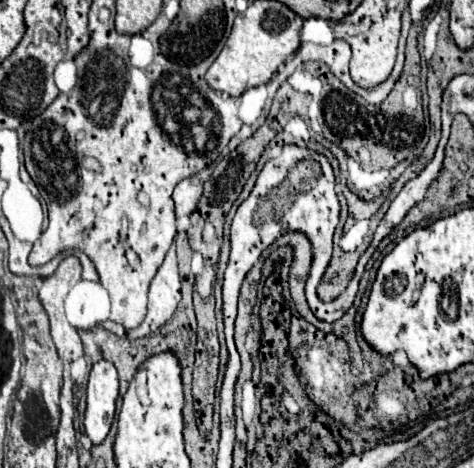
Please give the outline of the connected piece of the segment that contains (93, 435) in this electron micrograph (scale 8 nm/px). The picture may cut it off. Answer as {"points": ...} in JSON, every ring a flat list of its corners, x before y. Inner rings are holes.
{"points":[[100,360,92,366,86,396,88,406,84,414,84,428,92,444,100,444,110,432,116,412,118,374,114,364,110,364,108,360]]}

